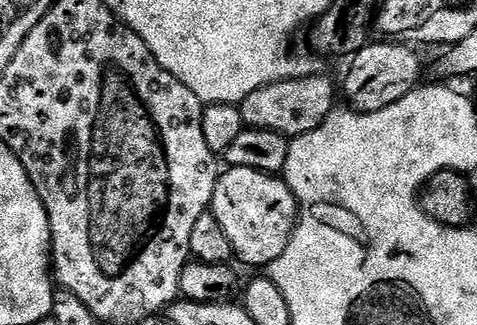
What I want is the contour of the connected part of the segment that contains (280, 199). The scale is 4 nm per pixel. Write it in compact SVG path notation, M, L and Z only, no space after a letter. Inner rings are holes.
M228 167L225 170L216 178L210 212L216 216L218 223L222 223L222 231L226 231L226 239L230 239L237 262L267 267L282 255L282 251L286 251L296 229L296 196L283 179L271 173L250 171L250 167Z

